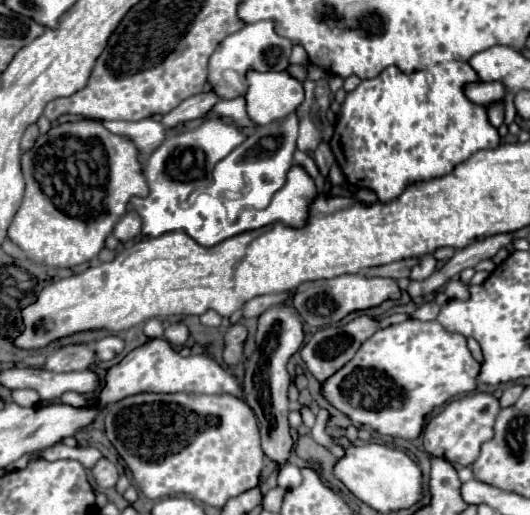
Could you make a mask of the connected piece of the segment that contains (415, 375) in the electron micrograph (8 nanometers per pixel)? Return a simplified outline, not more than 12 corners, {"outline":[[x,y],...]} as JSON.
{"outline":[[408,318],[322,384],[352,424],[414,440],[478,388],[462,334]]}

